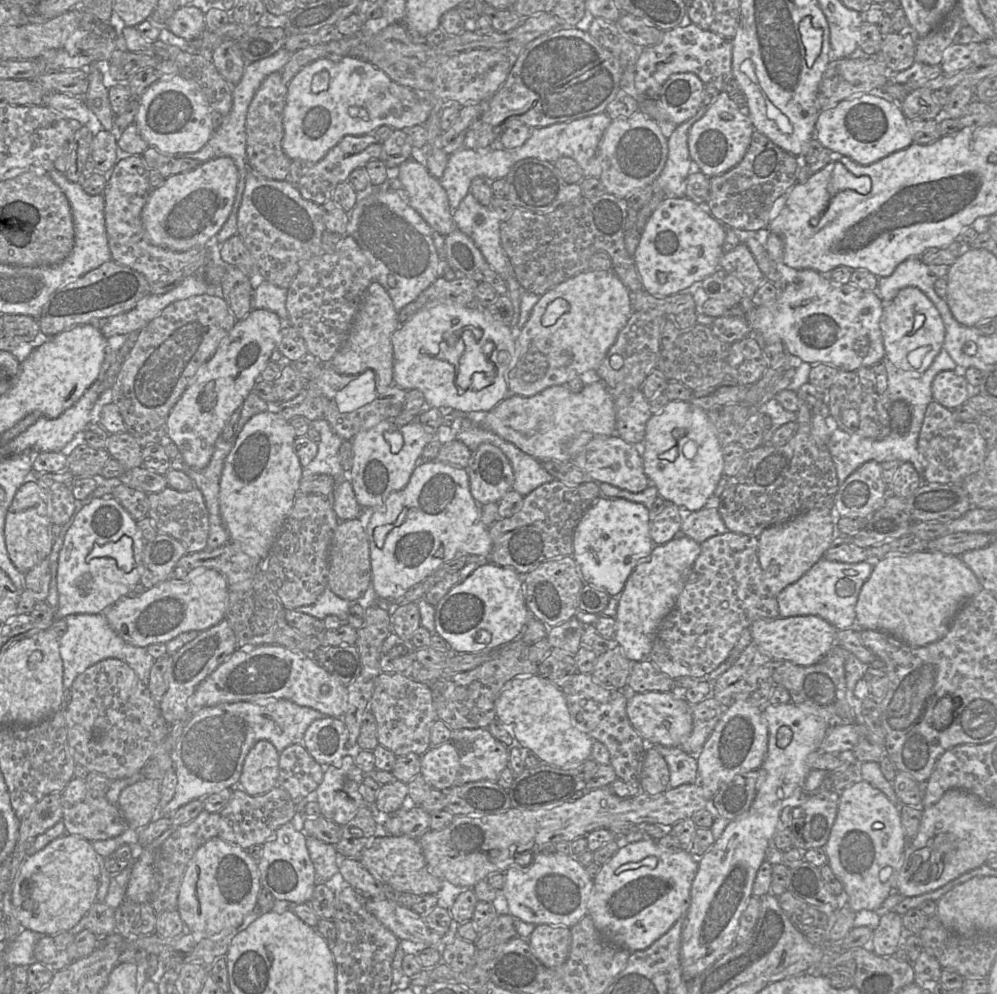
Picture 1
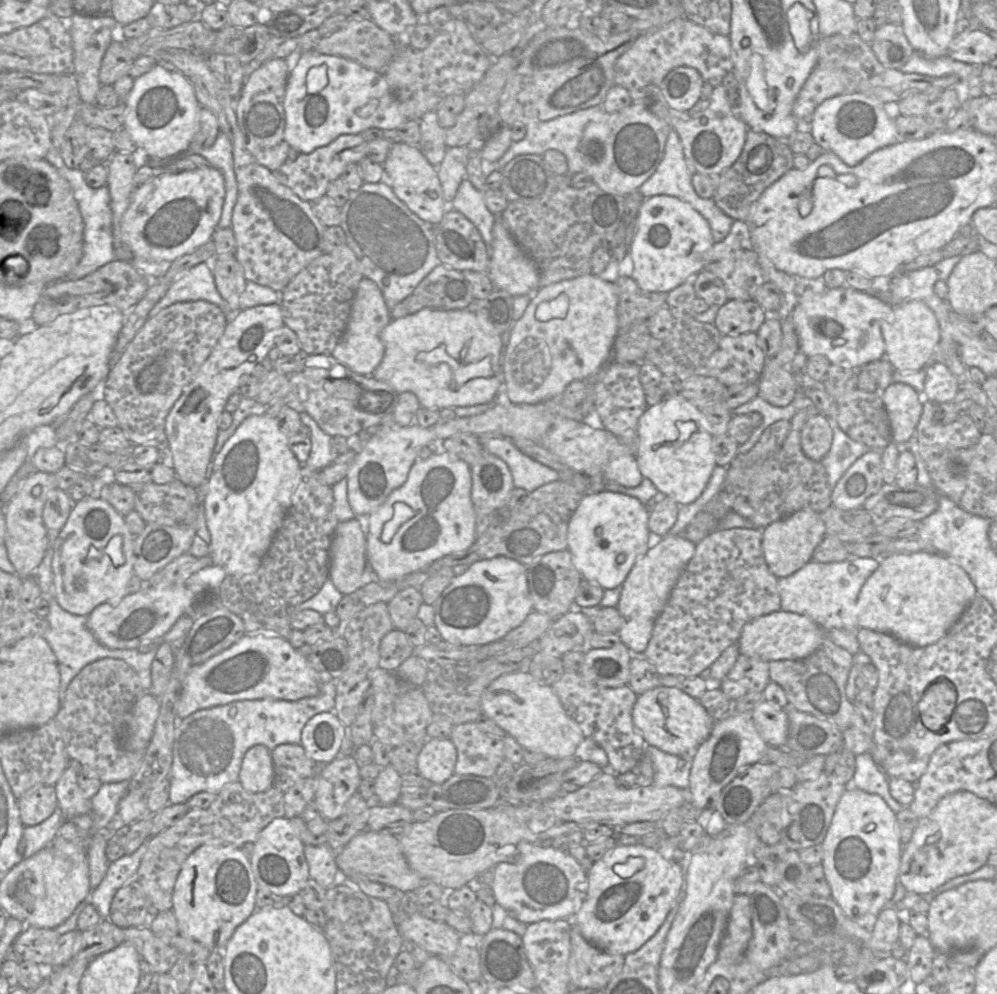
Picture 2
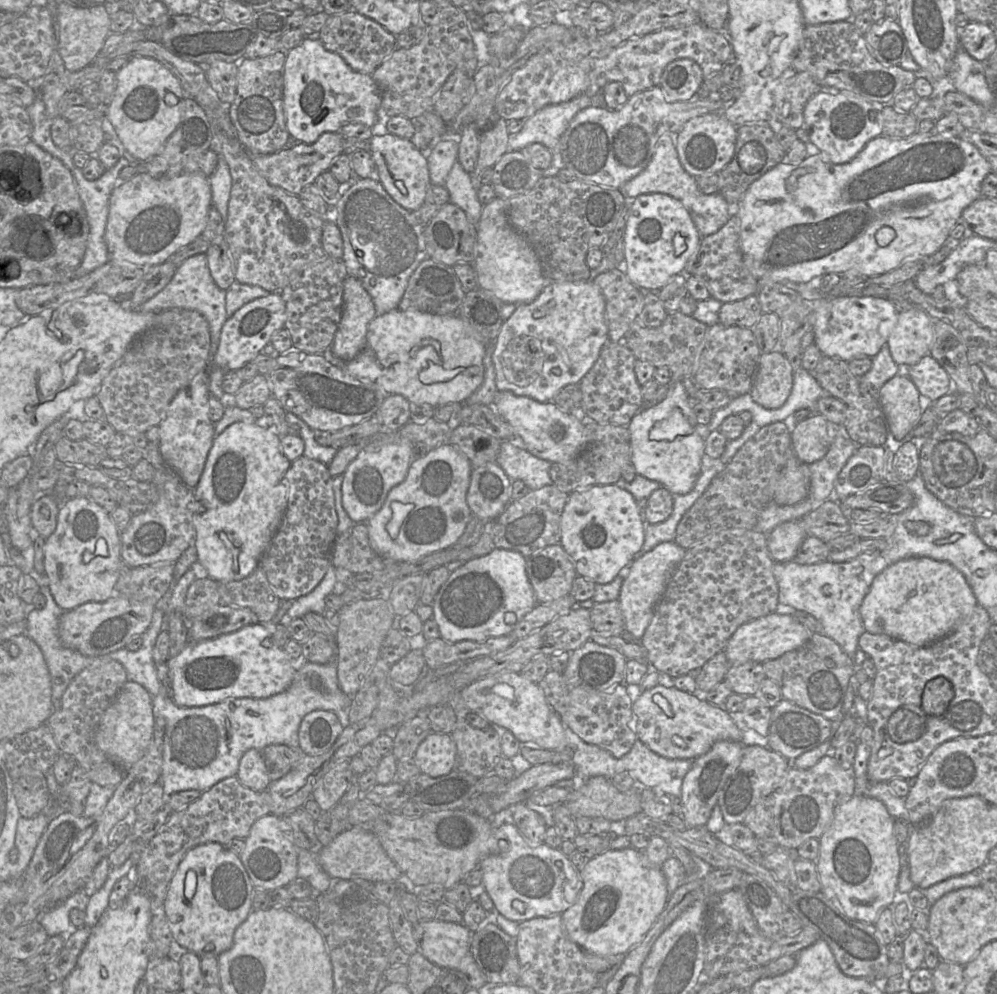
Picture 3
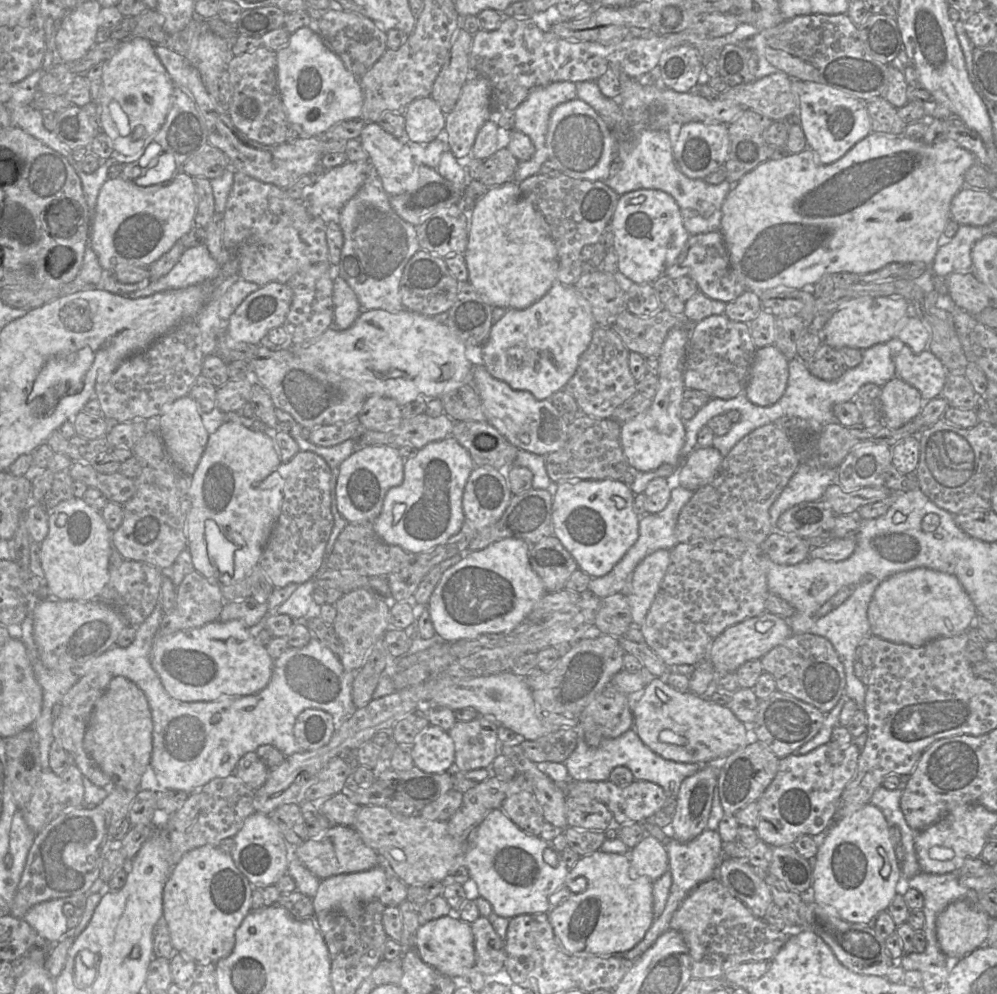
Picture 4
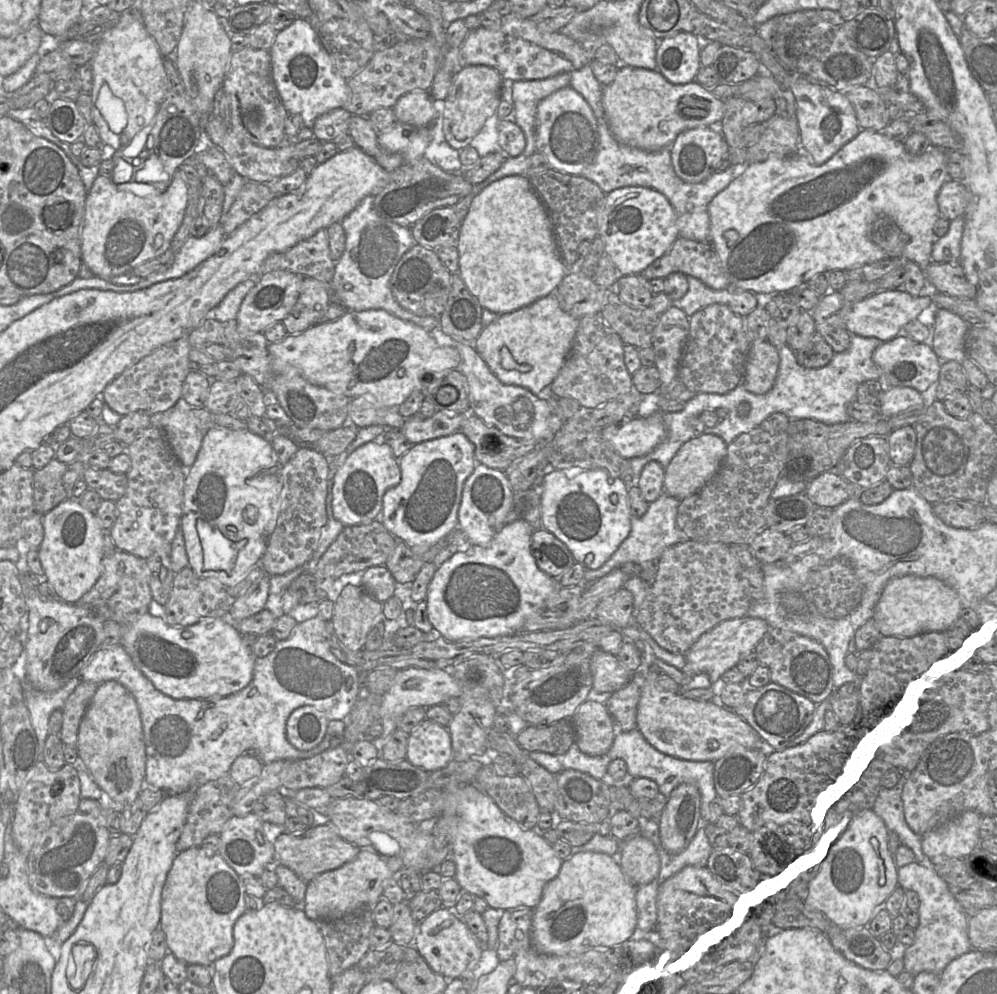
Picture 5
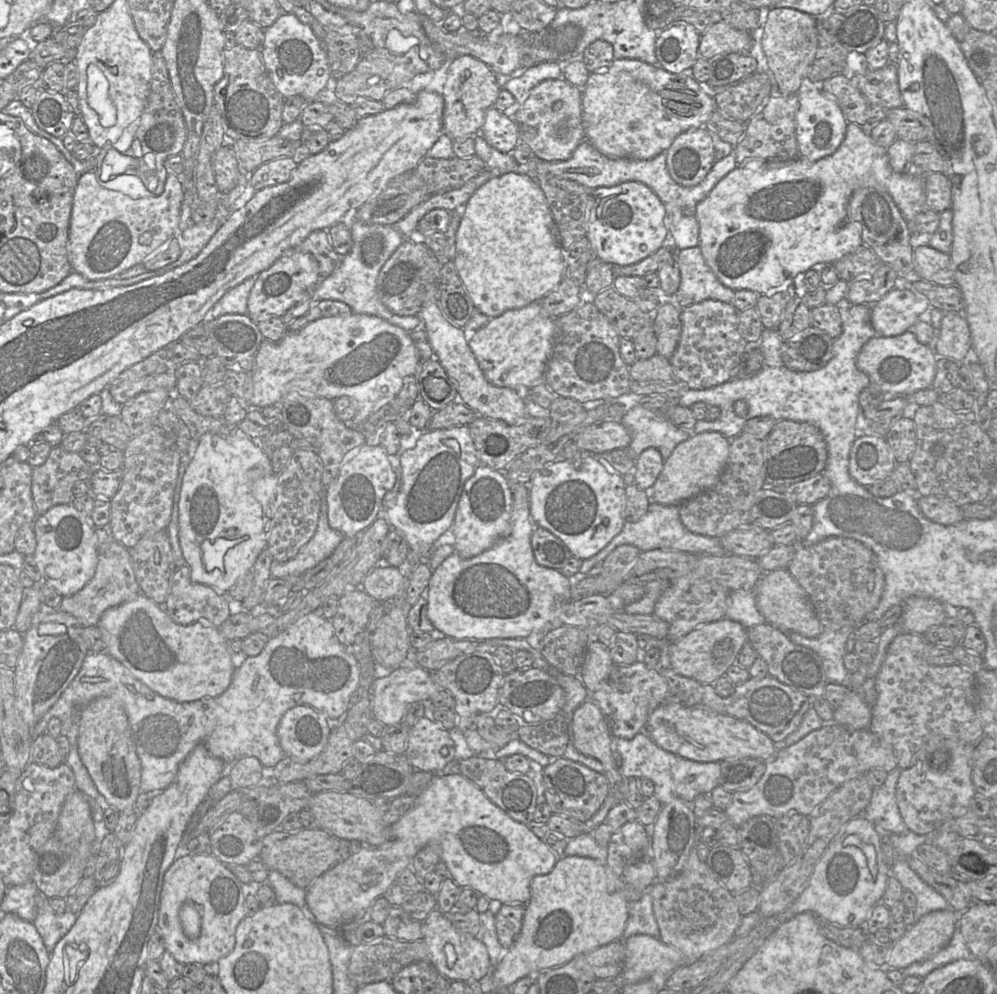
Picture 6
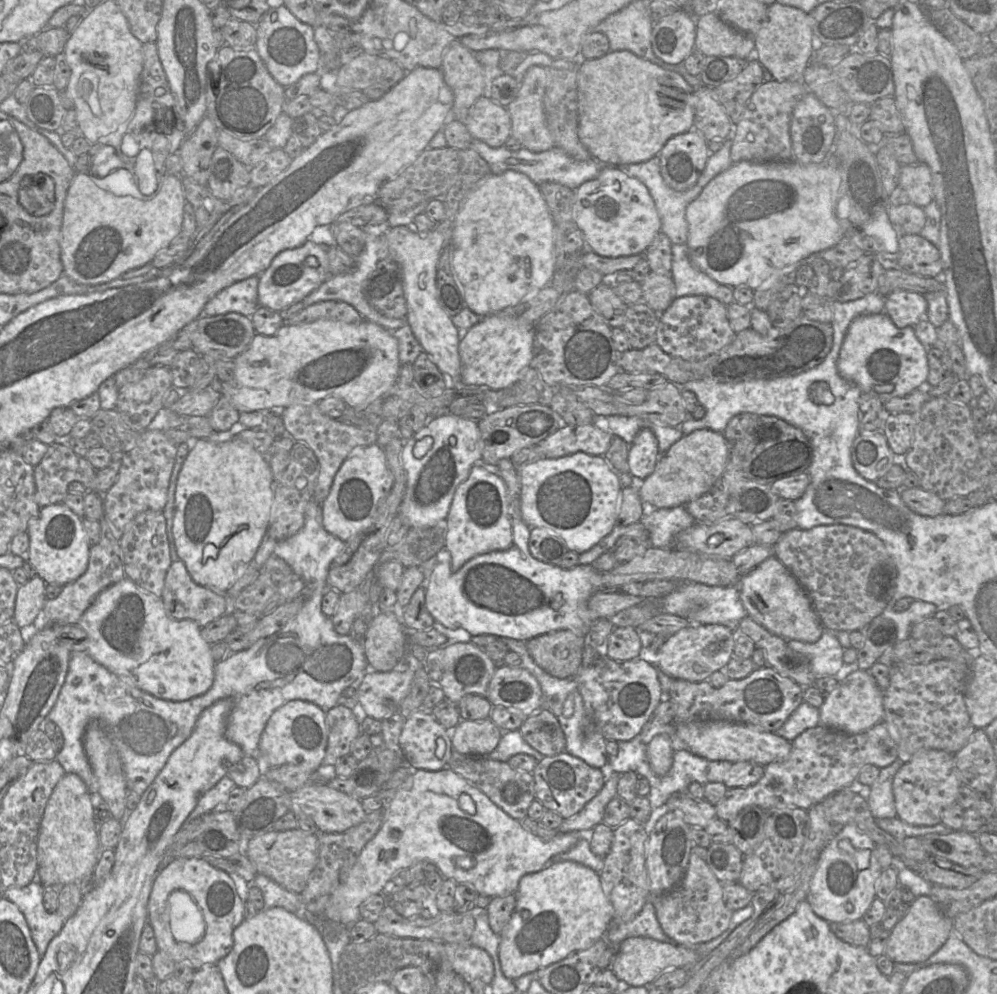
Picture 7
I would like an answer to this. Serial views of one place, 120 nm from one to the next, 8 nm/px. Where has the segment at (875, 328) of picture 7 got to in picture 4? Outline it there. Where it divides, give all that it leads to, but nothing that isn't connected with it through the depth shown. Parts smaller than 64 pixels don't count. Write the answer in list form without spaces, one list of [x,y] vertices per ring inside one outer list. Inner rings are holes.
[[[904,344],[893,360],[896,376],[915,387],[922,399],[931,400],[941,396],[948,371],[931,351],[915,354]]]

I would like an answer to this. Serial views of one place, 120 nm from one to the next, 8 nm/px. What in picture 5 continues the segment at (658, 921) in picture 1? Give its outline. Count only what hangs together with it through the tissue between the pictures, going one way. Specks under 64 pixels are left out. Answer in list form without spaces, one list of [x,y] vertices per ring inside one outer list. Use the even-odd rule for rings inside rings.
[[[575,850],[563,861],[559,874],[544,887],[542,898],[534,909],[532,943],[542,954],[577,956],[593,949],[610,948],[630,940],[637,927],[637,921],[636,887],[626,879],[618,858]]]

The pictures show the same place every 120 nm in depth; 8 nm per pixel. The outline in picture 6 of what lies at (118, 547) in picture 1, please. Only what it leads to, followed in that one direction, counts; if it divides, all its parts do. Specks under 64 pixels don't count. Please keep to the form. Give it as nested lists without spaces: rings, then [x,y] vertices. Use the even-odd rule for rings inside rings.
[[[71,504],[56,505],[33,523],[36,549],[33,554],[42,581],[63,597],[80,591],[94,576],[98,564],[95,527]]]

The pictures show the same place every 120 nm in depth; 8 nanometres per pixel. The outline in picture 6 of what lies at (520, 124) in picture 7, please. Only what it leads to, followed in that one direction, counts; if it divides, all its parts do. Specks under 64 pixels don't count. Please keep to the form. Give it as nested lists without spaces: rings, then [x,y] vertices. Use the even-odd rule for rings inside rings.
[[[563,77],[540,82],[522,103],[518,103],[514,113],[519,138],[542,160],[551,162],[570,159],[578,145],[585,140],[581,100],[582,89]]]

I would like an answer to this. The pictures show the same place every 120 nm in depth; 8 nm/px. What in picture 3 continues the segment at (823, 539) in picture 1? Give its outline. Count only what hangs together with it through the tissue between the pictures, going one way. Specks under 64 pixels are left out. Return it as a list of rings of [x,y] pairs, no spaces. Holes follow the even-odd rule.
[[[792,520],[777,525],[767,534],[767,547],[774,562],[793,561],[807,537],[801,521]]]

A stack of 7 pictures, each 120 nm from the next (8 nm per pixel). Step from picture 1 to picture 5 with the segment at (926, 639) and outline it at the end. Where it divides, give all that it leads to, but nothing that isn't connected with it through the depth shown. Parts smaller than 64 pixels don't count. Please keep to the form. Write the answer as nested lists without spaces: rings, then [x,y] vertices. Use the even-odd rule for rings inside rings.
[[[904,576],[889,581],[874,608],[873,620],[883,637],[913,638],[931,632],[947,632],[961,618],[962,605],[957,593],[934,577]]]

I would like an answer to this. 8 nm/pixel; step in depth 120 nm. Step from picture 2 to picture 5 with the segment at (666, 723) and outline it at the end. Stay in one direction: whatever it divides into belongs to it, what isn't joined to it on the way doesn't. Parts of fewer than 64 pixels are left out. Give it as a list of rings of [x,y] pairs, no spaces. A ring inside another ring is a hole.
[[[649,670],[645,672],[645,683],[637,708],[637,730],[658,751],[682,760],[715,762],[733,751],[766,748],[759,734],[731,709],[726,708],[720,702],[697,701],[679,693],[667,691],[657,682],[659,674],[659,672]]]

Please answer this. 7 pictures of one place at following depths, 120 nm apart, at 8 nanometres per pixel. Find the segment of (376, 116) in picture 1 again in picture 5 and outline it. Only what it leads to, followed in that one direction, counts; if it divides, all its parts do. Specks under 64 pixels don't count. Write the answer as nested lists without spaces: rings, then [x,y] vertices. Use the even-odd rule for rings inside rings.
[[[296,18],[287,28],[277,32],[269,52],[274,83],[282,103],[288,112],[301,115],[305,127],[312,129],[320,115],[343,107],[347,102],[347,79],[338,73],[317,32],[305,19]]]

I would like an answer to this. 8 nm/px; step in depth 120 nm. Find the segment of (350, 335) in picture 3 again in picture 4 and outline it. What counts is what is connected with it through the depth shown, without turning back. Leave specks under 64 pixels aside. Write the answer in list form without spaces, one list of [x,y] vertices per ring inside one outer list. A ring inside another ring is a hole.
[[[340,276],[333,282],[334,322],[332,327],[346,330],[356,321],[362,308],[354,291]]]

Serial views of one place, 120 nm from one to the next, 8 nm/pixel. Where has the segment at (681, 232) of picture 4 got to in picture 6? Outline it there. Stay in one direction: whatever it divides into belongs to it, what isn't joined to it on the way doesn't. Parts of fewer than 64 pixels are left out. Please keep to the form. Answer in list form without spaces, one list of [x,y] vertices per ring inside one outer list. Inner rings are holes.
[[[627,181],[593,189],[587,237],[597,258],[612,265],[631,265],[670,242],[666,211],[658,196],[645,184]]]

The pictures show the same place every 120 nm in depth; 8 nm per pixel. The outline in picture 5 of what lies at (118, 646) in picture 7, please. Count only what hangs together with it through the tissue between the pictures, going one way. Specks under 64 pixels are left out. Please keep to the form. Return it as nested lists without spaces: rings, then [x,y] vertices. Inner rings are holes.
[[[145,611],[123,625],[120,644],[163,694],[173,699],[225,697],[249,685],[257,658],[242,641],[234,623],[225,618],[205,618],[189,626],[175,627]]]

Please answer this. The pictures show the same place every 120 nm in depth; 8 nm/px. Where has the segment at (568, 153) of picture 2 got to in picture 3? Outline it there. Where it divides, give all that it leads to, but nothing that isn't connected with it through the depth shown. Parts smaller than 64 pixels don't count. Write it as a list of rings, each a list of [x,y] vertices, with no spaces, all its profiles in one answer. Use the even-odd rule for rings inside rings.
[[[601,91],[597,96],[590,98],[586,93],[582,93],[573,99],[559,104],[550,104],[538,110],[533,116],[527,118],[523,122],[522,129],[516,133],[509,135],[508,151],[521,151],[527,145],[539,143],[544,145],[552,154],[552,162],[550,166],[542,171],[543,177],[555,177],[558,172],[565,168],[561,152],[560,138],[568,128],[572,118],[582,109],[590,106],[602,105]]]

